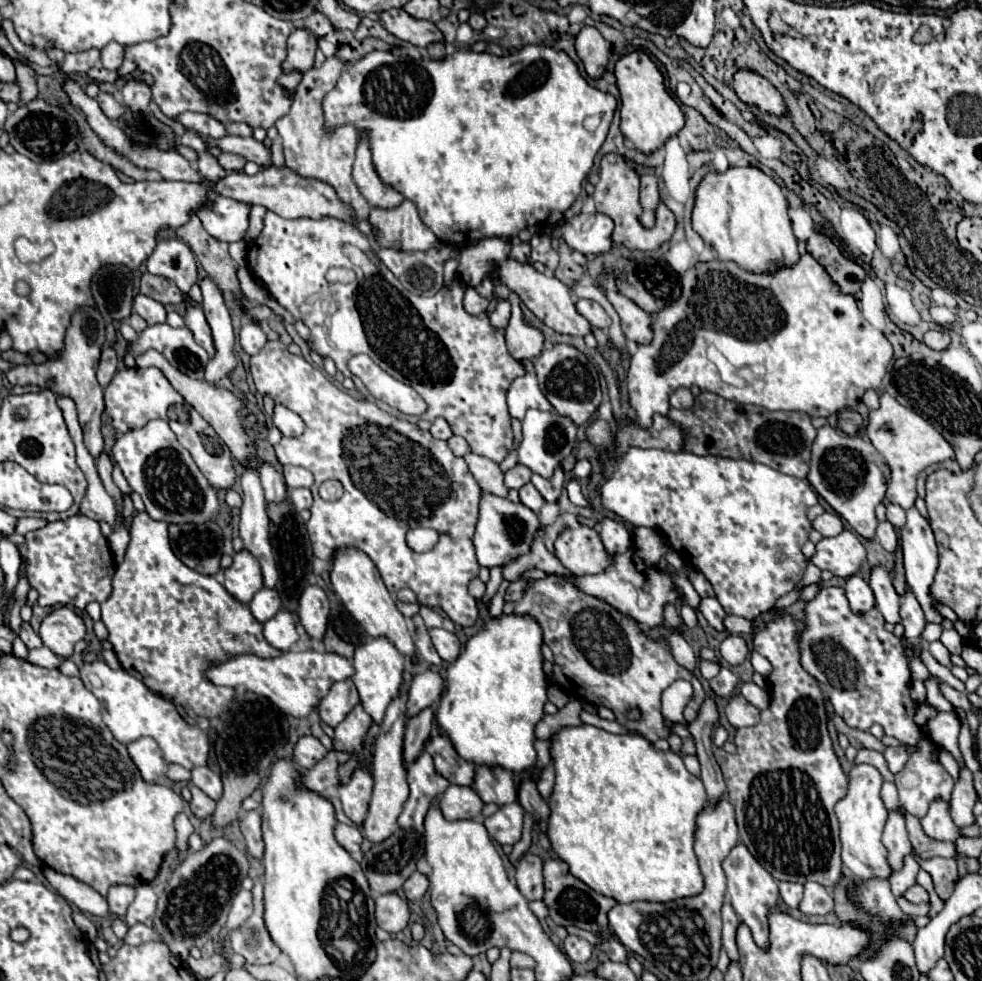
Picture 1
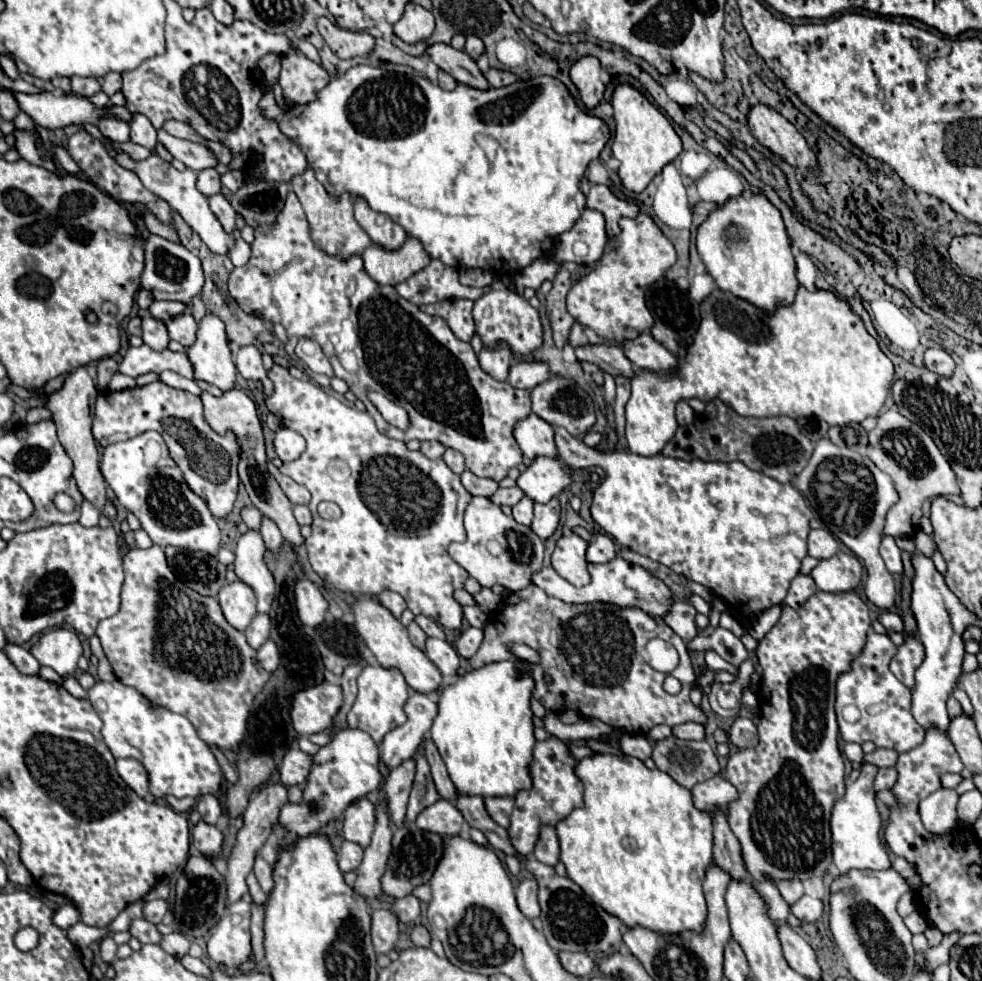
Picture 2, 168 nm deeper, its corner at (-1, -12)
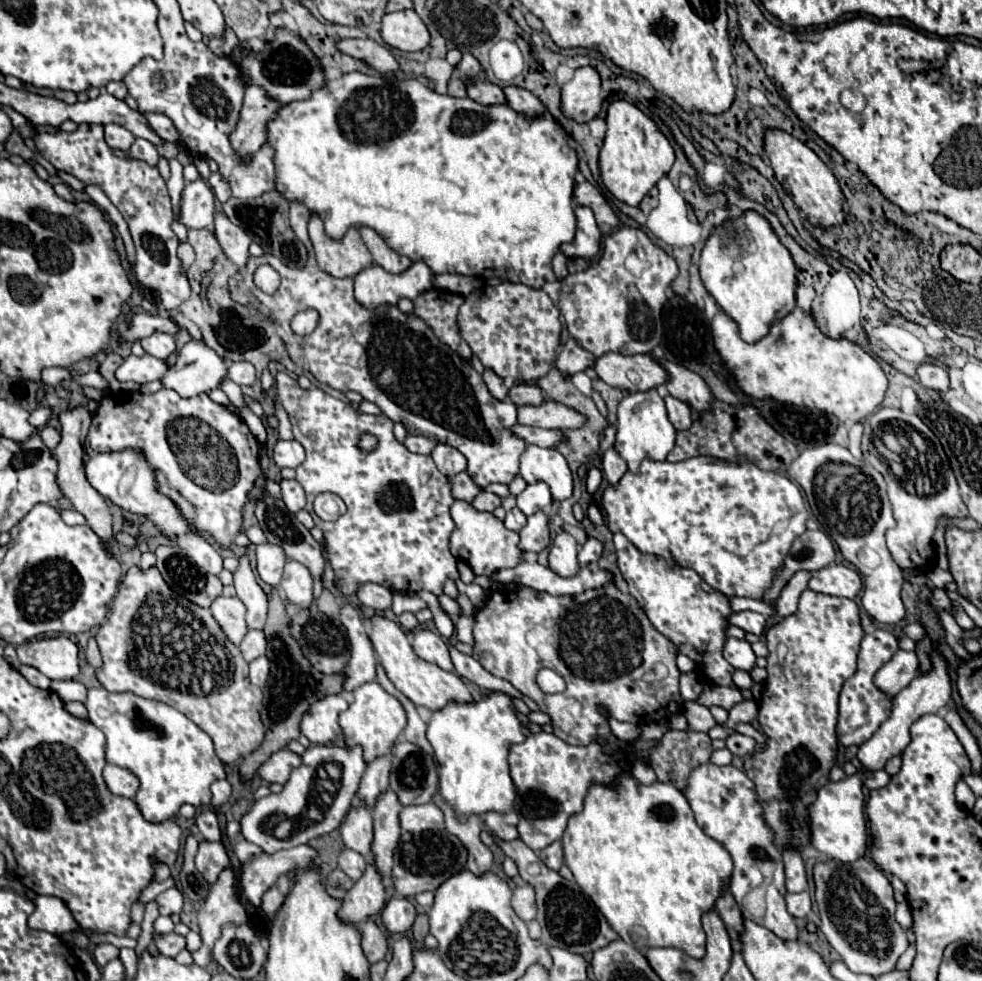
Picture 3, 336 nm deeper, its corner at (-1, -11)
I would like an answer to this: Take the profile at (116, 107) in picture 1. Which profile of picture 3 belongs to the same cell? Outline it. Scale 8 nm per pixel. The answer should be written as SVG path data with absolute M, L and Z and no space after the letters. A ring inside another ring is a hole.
M105 125L105 141L111 149L121 149L127 151L131 147L131 143L135 141L131 131L125 131L125 127L117 127L117 125Z

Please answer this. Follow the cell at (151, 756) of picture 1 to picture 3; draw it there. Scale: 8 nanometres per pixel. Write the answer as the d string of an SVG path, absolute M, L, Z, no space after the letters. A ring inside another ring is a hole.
M107 763L103 769L103 779L115 795L137 795L137 777L131 771L125 771L125 767L113 767L111 763Z

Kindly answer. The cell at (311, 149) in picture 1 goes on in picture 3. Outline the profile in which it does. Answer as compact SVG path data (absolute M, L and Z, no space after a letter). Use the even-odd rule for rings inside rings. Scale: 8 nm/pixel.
M311 213L307 229L317 255L317 263L329 275L353 277L373 263L373 257L369 255L365 243L361 243L361 235L355 227L349 227L341 239L329 239L329 235L325 235L321 219Z

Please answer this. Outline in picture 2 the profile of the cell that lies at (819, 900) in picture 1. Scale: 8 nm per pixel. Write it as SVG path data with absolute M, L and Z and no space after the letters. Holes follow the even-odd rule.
M803 896L791 906L791 912L803 922L817 922L823 914L823 902L819 898Z

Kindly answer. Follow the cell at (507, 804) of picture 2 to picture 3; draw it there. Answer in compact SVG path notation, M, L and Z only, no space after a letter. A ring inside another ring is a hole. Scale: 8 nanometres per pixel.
M489 811L489 815L483 815L485 827L495 833L497 837L511 841L517 839L517 813L515 811L507 811L505 815L497 815L497 811Z

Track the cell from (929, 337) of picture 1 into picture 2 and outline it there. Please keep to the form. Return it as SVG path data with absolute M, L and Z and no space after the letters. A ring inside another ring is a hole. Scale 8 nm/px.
M929 348L925 352L925 368L939 376L951 378L955 372L955 362L943 348Z

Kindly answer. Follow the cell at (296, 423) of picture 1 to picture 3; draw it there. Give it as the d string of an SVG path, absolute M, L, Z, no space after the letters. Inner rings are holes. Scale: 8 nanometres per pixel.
M279 439L273 447L273 461L279 467L297 467L305 461L305 449L295 439Z

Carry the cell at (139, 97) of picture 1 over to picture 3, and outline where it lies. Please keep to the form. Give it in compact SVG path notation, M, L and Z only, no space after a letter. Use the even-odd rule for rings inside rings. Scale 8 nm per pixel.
M135 139L135 143L131 145L129 151L131 151L129 157L143 159L143 161L147 161L149 165L157 165L157 159L159 159L157 147L155 147L153 143L149 143L147 139Z

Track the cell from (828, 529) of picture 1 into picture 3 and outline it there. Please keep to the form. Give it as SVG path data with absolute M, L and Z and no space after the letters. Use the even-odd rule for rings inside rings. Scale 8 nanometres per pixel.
M805 531L801 537L795 539L789 555L785 557L785 567L777 573L773 587L765 593L763 601L773 603L795 571L799 569L817 571L831 565L833 561L835 561L835 547L829 535L825 535L823 531Z

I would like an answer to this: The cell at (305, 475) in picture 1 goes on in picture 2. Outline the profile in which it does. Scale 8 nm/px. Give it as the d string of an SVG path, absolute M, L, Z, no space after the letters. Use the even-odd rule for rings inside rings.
M267 464L267 470L275 476L275 480L279 482L281 490L285 492L285 496L291 500L291 504L309 504L309 492L305 492L305 488L301 488L295 480L291 480L289 476L281 474L277 466Z

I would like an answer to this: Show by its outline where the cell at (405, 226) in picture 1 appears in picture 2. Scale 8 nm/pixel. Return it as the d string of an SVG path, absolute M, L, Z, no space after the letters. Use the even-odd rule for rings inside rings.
M407 238L407 242L397 252L385 252L383 248L369 246L363 252L363 266L369 278L383 286L397 286L409 276L417 274L429 264L429 256L417 240Z

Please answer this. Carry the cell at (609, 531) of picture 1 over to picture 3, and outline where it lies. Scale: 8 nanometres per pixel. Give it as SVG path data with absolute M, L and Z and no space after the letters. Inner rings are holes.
M589 539L589 541L581 547L581 551L579 551L579 563L581 563L581 565L595 563L595 561L599 561L601 553L603 553L603 543L597 541L597 539Z

